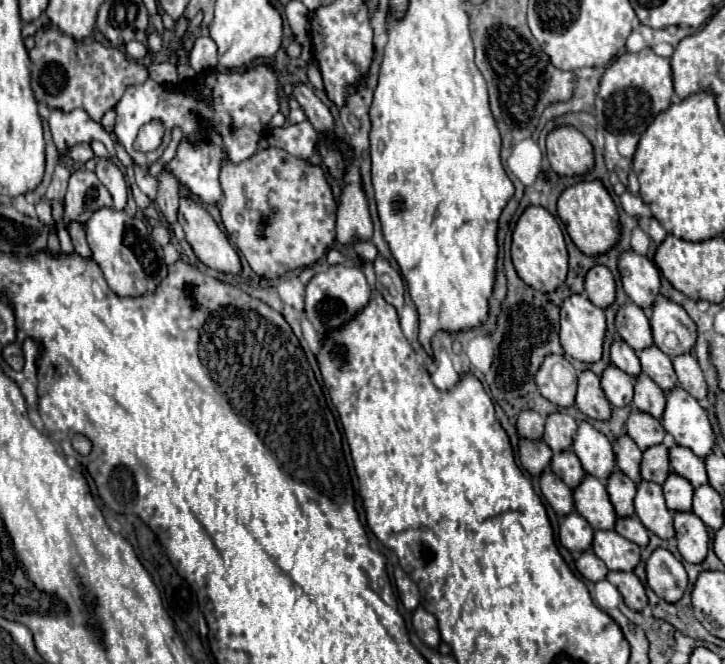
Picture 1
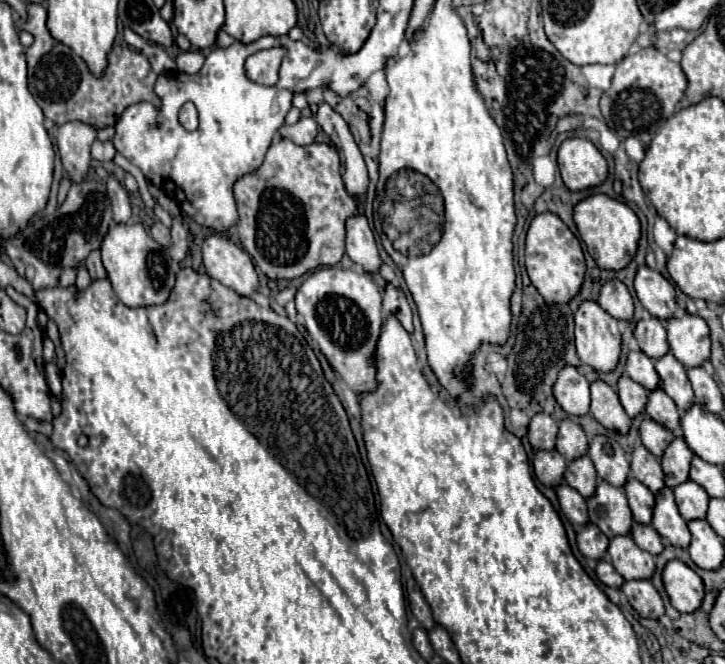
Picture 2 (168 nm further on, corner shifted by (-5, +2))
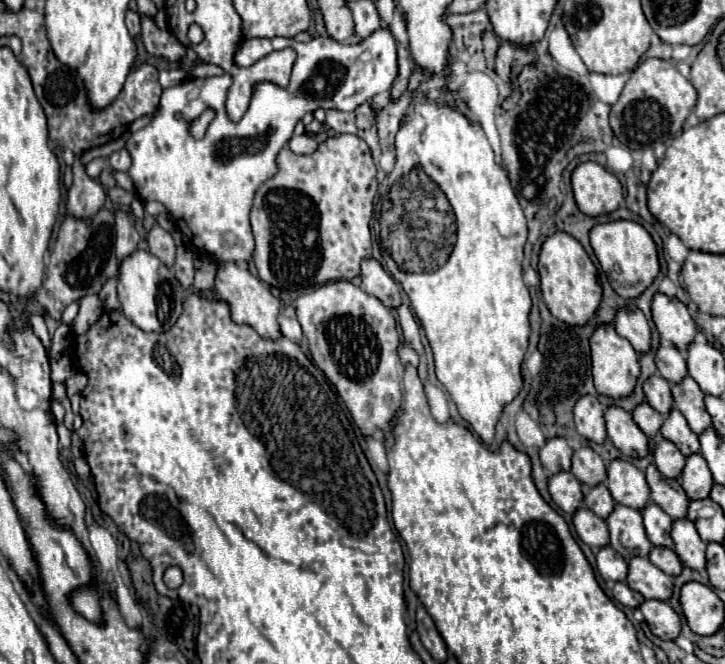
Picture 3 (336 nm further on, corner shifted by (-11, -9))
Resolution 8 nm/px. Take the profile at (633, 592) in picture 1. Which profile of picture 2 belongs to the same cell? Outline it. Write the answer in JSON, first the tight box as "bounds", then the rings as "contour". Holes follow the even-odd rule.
{"bounds":[621,579,663,619],"contour":[[[633,579],[625,581],[621,585],[621,593],[629,599],[631,607],[641,615],[649,619],[659,619],[663,611],[663,601],[657,593],[657,589],[651,585],[649,579]]]}

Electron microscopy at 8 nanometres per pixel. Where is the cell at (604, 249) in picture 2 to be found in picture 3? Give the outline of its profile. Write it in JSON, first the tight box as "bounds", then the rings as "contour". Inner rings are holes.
{"bounds":[591,220,659,298],"contour":[[[617,220],[607,224],[597,224],[591,230],[591,246],[595,256],[605,270],[611,288],[621,298],[639,298],[659,274],[659,254],[651,234],[637,222]]]}

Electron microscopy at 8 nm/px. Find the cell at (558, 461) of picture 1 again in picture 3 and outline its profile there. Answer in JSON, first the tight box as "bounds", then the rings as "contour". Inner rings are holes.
{"bounds":[585,484,615,518],"contour":[[[599,484],[585,492],[585,506],[589,510],[593,510],[599,518],[607,518],[615,508],[615,500],[613,500],[611,492],[607,490],[607,486]]]}

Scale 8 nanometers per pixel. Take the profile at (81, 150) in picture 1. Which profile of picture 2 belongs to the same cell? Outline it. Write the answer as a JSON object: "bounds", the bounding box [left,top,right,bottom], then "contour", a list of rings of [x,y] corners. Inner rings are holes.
{"bounds":[91,139,115,161],"contour":[[[95,139],[95,143],[91,145],[91,157],[97,161],[111,161],[113,155],[115,155],[115,147],[111,141]]]}

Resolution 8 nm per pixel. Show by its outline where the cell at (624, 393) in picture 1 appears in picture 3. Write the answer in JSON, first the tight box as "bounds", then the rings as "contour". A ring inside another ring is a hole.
{"bounds":[633,402,663,438],"contour":[[[643,402],[635,408],[633,420],[649,438],[655,438],[663,426],[663,416],[659,412],[655,412],[647,402]]]}

